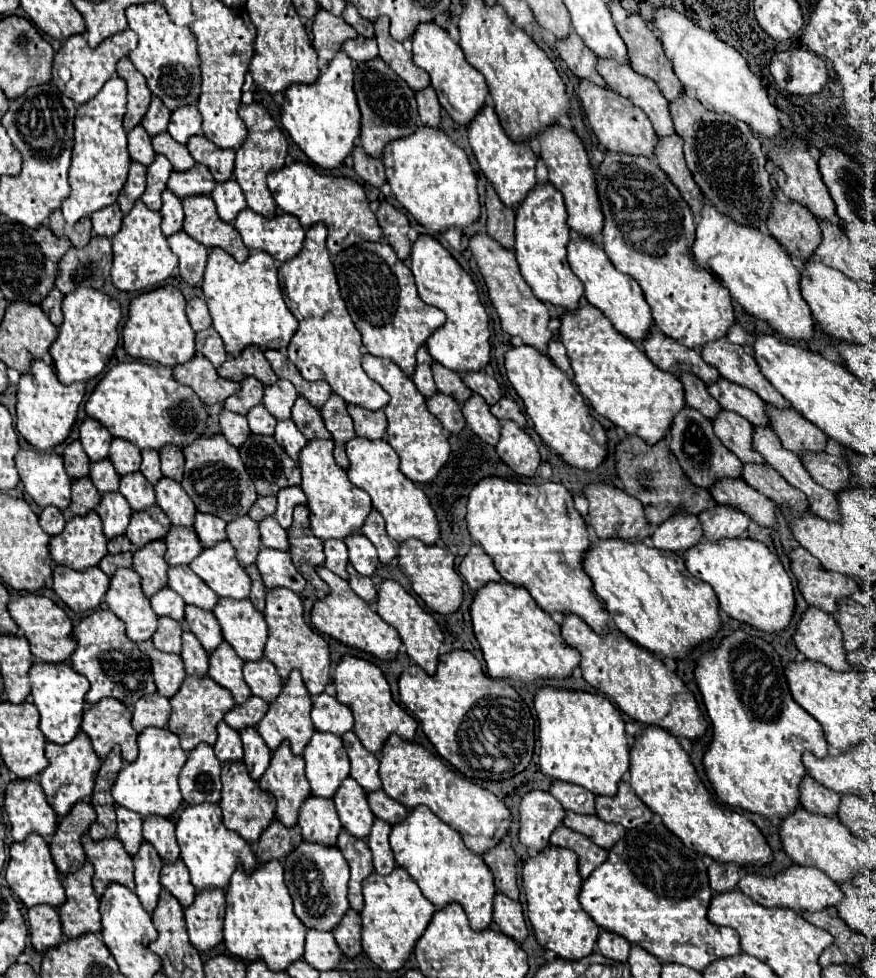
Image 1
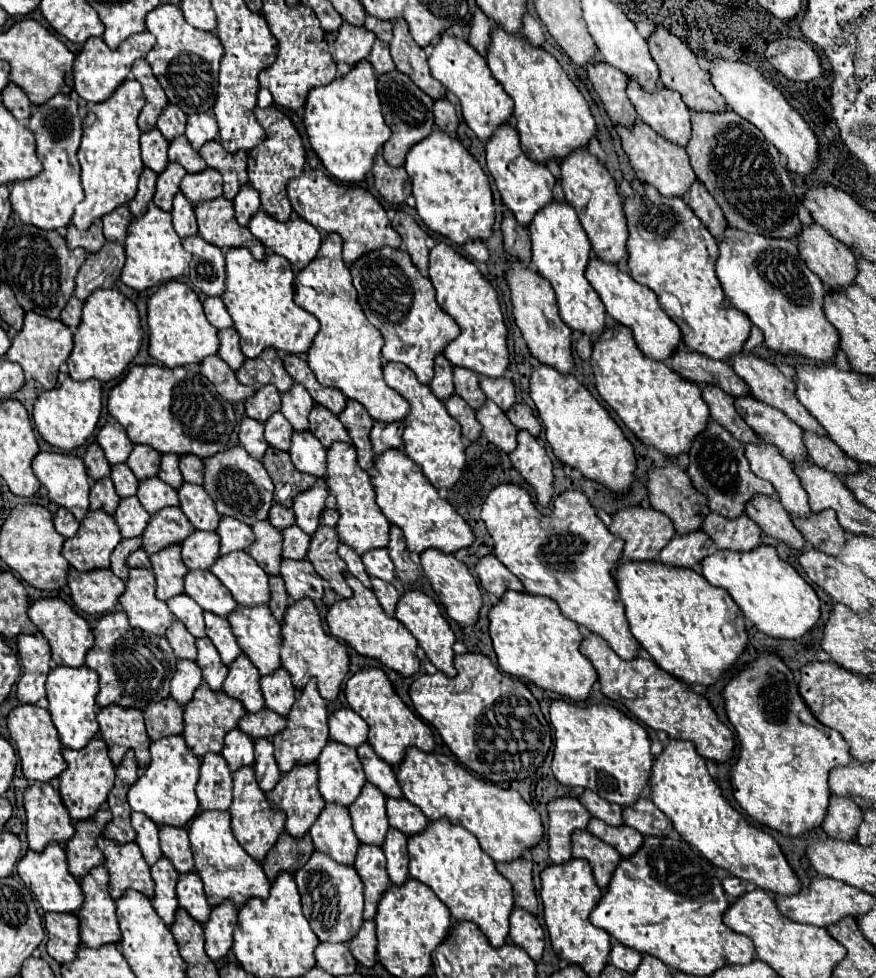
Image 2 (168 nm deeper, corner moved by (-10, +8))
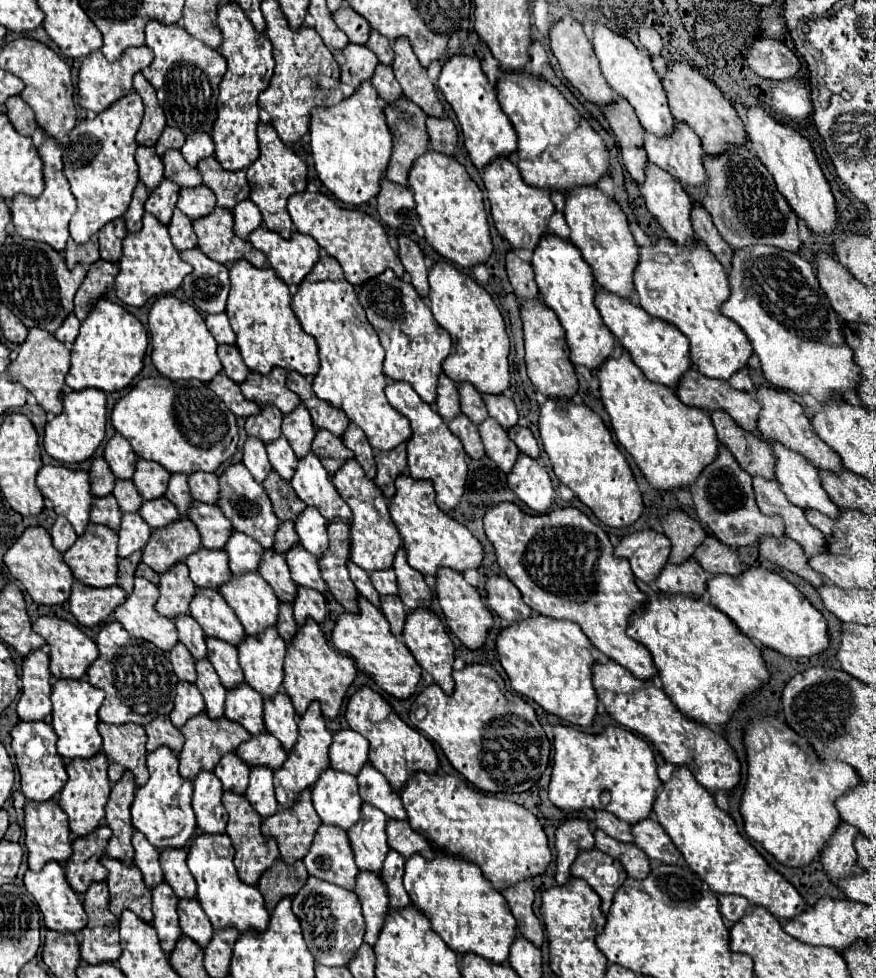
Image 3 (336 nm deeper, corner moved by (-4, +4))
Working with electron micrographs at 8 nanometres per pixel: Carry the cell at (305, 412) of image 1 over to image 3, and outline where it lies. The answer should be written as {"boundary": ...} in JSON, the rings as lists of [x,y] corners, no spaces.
{"boundary":[[[317,430],[317,436],[313,440],[313,454],[321,460],[329,476],[333,476],[345,460],[353,458],[351,450],[341,442],[341,438],[329,434],[327,430]]]}

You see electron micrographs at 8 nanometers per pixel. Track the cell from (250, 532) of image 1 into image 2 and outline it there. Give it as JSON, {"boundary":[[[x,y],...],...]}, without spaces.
{"boundary":[[[269,520],[255,522],[251,530],[255,534],[255,540],[249,546],[249,554],[267,574],[279,574],[281,532],[275,526],[271,526]]]}

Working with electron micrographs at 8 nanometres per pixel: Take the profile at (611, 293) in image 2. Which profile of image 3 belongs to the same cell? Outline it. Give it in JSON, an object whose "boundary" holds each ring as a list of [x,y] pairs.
{"boundary":[[[603,288],[597,290],[595,304],[601,312],[603,324],[611,328],[611,334],[615,336],[617,344],[629,352],[631,360],[641,368],[645,378],[663,384],[667,388],[677,388],[683,374],[691,368],[691,352],[689,352],[687,338],[679,334],[675,326],[663,324],[663,320],[649,316],[643,308],[637,308],[631,300],[609,294]]]}

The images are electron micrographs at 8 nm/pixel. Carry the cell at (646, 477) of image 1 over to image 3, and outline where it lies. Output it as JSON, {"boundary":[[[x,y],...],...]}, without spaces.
{"boundary":[[[673,510],[665,518],[663,530],[665,530],[665,536],[671,540],[671,556],[669,556],[671,564],[689,560],[695,548],[703,542],[703,538],[707,538],[701,524],[679,510]]]}

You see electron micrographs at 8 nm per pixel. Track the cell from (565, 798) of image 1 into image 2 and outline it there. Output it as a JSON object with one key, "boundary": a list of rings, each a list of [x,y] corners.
{"boundary":[[[583,790],[583,794],[579,796],[579,802],[591,812],[591,816],[607,822],[609,826],[621,826],[623,824],[621,808],[617,804],[605,802],[599,794],[593,794],[593,790]]]}

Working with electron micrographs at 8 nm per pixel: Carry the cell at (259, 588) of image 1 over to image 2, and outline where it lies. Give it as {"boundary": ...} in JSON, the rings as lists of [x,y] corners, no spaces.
{"boundary":[[[269,576],[269,588],[271,588],[271,598],[269,598],[269,608],[273,612],[273,616],[281,622],[283,620],[283,612],[289,606],[289,596],[285,590],[285,584],[279,576]]]}

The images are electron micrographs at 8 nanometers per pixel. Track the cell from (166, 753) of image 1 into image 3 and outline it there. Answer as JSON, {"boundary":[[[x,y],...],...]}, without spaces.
{"boundary":[[[167,746],[157,748],[147,756],[147,770],[149,770],[149,782],[137,790],[131,806],[131,818],[135,830],[139,830],[157,850],[187,848],[187,842],[195,836],[197,830],[195,812],[191,808],[193,782],[181,778],[179,758]]]}

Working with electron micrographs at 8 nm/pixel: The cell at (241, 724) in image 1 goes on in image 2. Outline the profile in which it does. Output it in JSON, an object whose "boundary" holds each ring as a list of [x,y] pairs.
{"boundary":[[[263,708],[257,714],[245,714],[245,718],[241,718],[239,728],[249,734],[251,738],[255,736],[273,736],[277,732],[281,732],[285,728],[285,720],[279,714],[273,714],[273,710]]]}

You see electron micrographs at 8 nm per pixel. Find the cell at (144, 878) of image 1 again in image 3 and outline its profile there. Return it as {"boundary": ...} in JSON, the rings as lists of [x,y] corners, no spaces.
{"boundary":[[[161,882],[157,888],[153,888],[153,928],[157,930],[157,936],[161,940],[163,952],[171,952],[181,938],[181,928],[177,920],[177,904],[179,898],[171,890],[167,882]]]}

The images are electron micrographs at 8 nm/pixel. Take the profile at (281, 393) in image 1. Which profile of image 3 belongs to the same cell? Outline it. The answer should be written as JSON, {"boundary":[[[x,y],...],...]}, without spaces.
{"boundary":[[[303,404],[297,406],[295,412],[283,418],[283,436],[291,444],[297,458],[303,458],[311,452],[311,442],[315,438],[315,426]]]}

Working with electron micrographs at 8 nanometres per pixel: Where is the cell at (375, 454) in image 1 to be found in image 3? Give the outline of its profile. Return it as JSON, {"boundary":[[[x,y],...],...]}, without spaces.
{"boundary":[[[405,474],[395,480],[395,496],[389,502],[389,512],[403,536],[403,544],[407,550],[409,566],[421,574],[437,576],[439,568],[451,568],[463,574],[465,570],[477,570],[483,562],[483,546],[481,542],[459,522],[443,514],[435,504],[435,492],[431,482],[419,482]]]}

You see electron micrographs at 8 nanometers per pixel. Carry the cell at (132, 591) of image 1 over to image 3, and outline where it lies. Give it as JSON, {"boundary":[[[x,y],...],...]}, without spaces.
{"boundary":[[[135,578],[135,590],[115,610],[115,618],[133,638],[147,640],[159,646],[163,652],[169,652],[177,644],[177,628],[173,620],[157,614],[157,598],[159,590],[155,584],[147,582],[145,578]]]}

